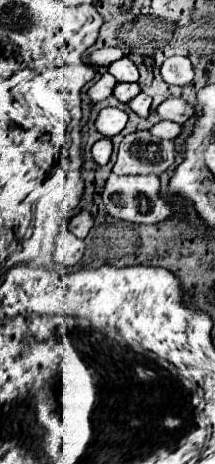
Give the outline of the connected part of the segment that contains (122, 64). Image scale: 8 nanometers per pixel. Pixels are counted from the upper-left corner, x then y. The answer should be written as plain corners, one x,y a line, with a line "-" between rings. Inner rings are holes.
121,58
109,66
109,72
117,78
117,82
137,82
139,72
137,66
129,58

